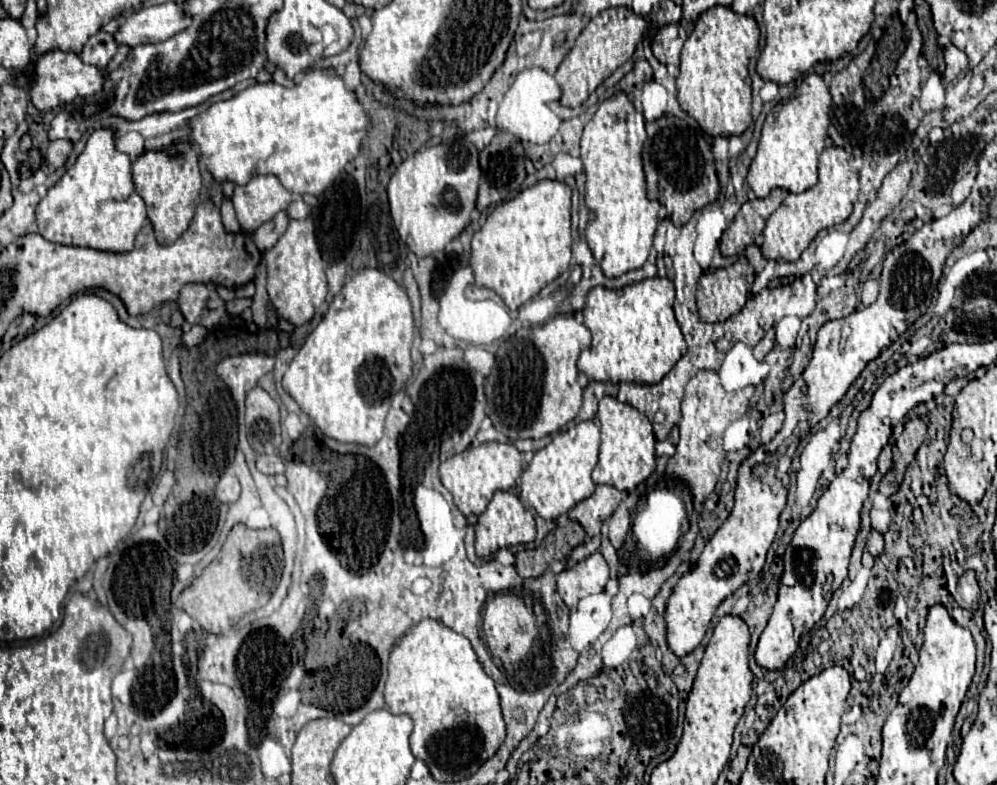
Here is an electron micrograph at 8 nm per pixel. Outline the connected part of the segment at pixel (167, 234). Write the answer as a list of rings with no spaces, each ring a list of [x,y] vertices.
[[[176,141],[160,149],[148,149],[136,157],[132,165],[132,175],[136,191],[148,207],[148,219],[154,227],[158,243],[174,243],[188,229],[202,187],[198,167],[198,145],[192,141]]]

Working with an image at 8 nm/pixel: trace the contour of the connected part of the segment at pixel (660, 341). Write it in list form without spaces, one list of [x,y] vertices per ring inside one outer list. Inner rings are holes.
[[[666,277],[642,279],[618,291],[592,287],[584,305],[584,325],[592,333],[592,345],[578,359],[580,373],[590,381],[660,381],[686,353],[672,305],[674,285]]]

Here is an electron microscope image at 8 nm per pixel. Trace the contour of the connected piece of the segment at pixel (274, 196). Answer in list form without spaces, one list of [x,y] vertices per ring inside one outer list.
[[[276,175],[252,177],[246,185],[236,185],[232,203],[236,209],[242,231],[256,231],[262,223],[270,221],[274,213],[288,209],[292,201],[290,191],[284,189]]]

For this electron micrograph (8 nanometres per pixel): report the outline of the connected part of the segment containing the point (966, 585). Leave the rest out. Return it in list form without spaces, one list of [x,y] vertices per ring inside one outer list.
[[[964,571],[964,575],[960,577],[960,595],[968,603],[970,609],[978,609],[980,589],[978,589],[978,583],[974,579],[974,571]]]

